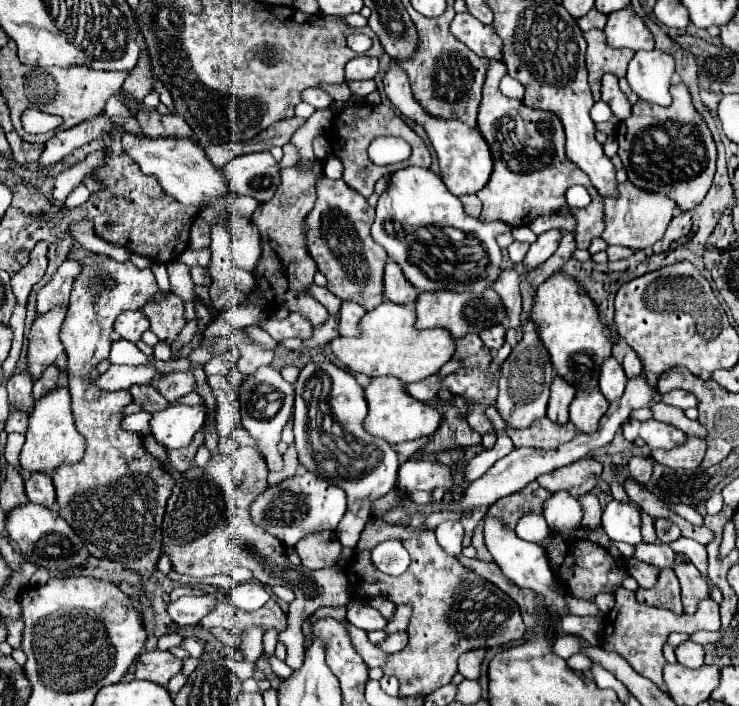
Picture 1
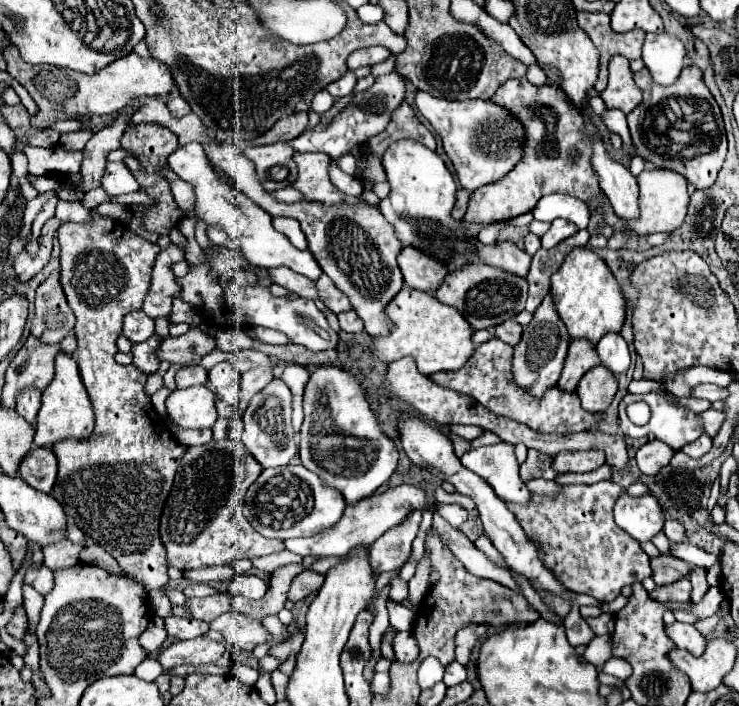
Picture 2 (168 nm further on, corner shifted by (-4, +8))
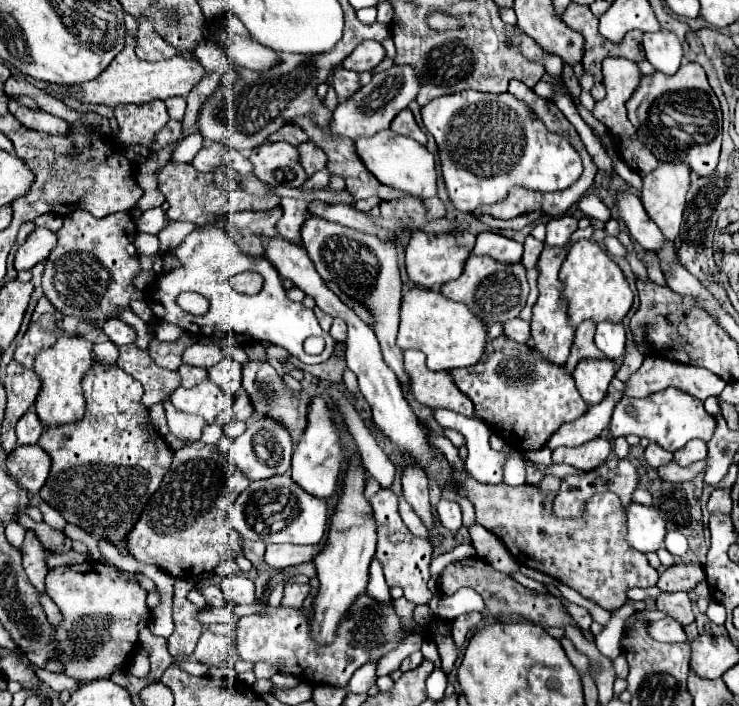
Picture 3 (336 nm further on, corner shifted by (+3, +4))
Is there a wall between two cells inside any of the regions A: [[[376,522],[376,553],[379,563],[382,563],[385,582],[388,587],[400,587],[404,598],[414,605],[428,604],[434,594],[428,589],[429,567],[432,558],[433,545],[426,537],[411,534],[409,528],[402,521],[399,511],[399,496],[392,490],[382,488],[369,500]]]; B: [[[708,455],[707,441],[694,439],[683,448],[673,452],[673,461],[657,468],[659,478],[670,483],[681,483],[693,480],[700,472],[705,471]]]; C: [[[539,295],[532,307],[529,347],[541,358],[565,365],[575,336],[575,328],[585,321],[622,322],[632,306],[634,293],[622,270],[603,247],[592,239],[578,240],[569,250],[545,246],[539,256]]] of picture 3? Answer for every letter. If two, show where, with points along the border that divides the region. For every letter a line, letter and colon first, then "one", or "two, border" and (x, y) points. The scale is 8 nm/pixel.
A: one
B: two, border (704, 459), (684, 466), (675, 460), (673, 461)
C: two, border (567, 251), (558, 278), (568, 322), (574, 328)

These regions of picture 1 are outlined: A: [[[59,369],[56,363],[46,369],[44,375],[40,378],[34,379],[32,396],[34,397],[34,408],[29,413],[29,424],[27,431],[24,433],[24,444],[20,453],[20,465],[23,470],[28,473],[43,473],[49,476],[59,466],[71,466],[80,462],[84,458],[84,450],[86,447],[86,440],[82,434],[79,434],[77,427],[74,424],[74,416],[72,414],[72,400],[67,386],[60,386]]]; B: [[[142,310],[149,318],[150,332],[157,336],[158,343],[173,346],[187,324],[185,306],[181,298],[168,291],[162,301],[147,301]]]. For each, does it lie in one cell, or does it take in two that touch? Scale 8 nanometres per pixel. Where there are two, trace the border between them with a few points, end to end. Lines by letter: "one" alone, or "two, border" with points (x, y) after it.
A: two, border (59, 384), (46, 393), (34, 403)
B: one

